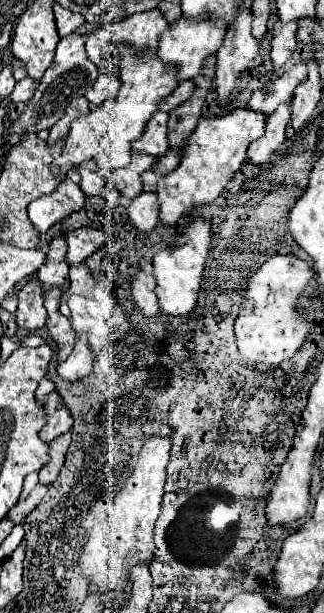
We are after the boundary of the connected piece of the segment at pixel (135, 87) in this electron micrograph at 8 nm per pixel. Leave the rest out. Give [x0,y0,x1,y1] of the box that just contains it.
[53,44,179,172]

